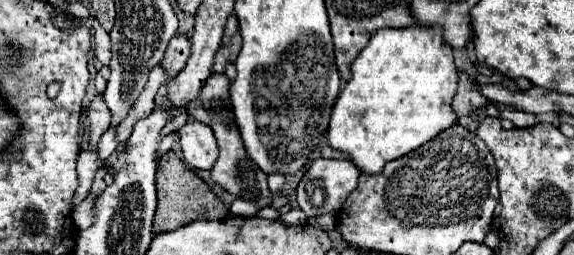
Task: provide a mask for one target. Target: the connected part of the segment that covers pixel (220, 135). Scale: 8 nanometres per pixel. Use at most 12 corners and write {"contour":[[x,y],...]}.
{"contour":[[211,72],[189,114],[215,132],[211,180],[243,200],[269,200],[245,154],[229,102],[229,78]]}

